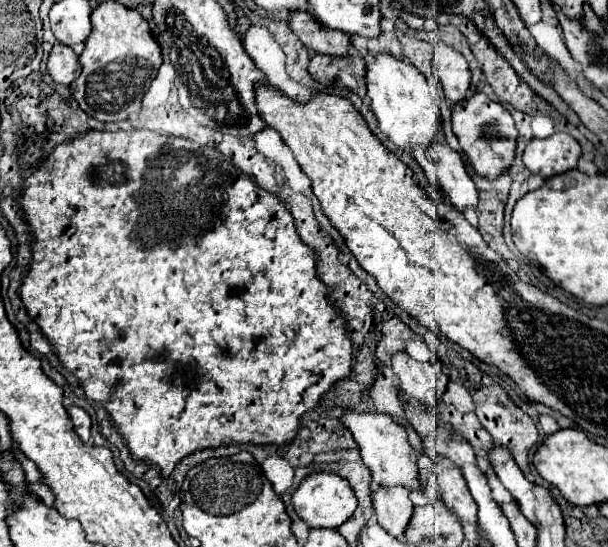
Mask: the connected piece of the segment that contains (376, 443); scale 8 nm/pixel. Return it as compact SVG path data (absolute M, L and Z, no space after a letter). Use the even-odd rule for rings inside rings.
M345 411L341 415L341 423L351 431L355 443L359 445L361 459L369 467L369 471L373 475L373 483L383 485L383 487L403 485L409 489L419 489L419 473L417 473L419 453L411 447L407 429L399 427L399 423L393 423L391 415Z

